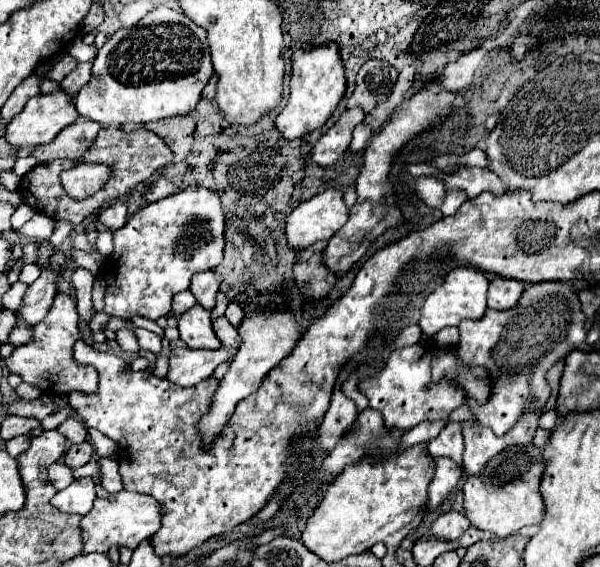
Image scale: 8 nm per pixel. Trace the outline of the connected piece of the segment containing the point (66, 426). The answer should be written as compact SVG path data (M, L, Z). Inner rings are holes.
M77 417L65 419L65 421L57 427L57 431L59 431L67 441L71 441L71 443L83 443L85 437L87 437L87 429L83 427L83 423L81 423Z

